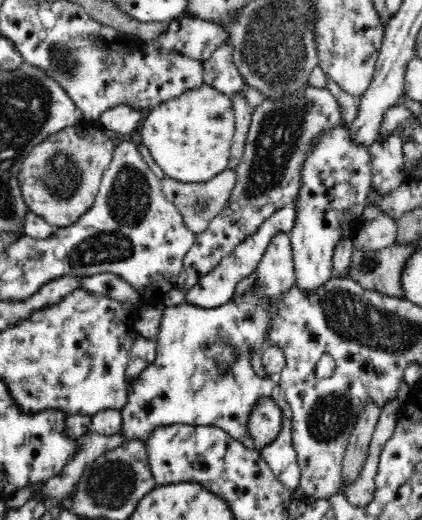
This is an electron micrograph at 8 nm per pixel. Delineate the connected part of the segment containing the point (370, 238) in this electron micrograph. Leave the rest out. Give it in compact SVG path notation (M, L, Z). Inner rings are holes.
M366 205L361 218L362 228L353 240L355 251L376 251L394 243L396 223L381 207Z

